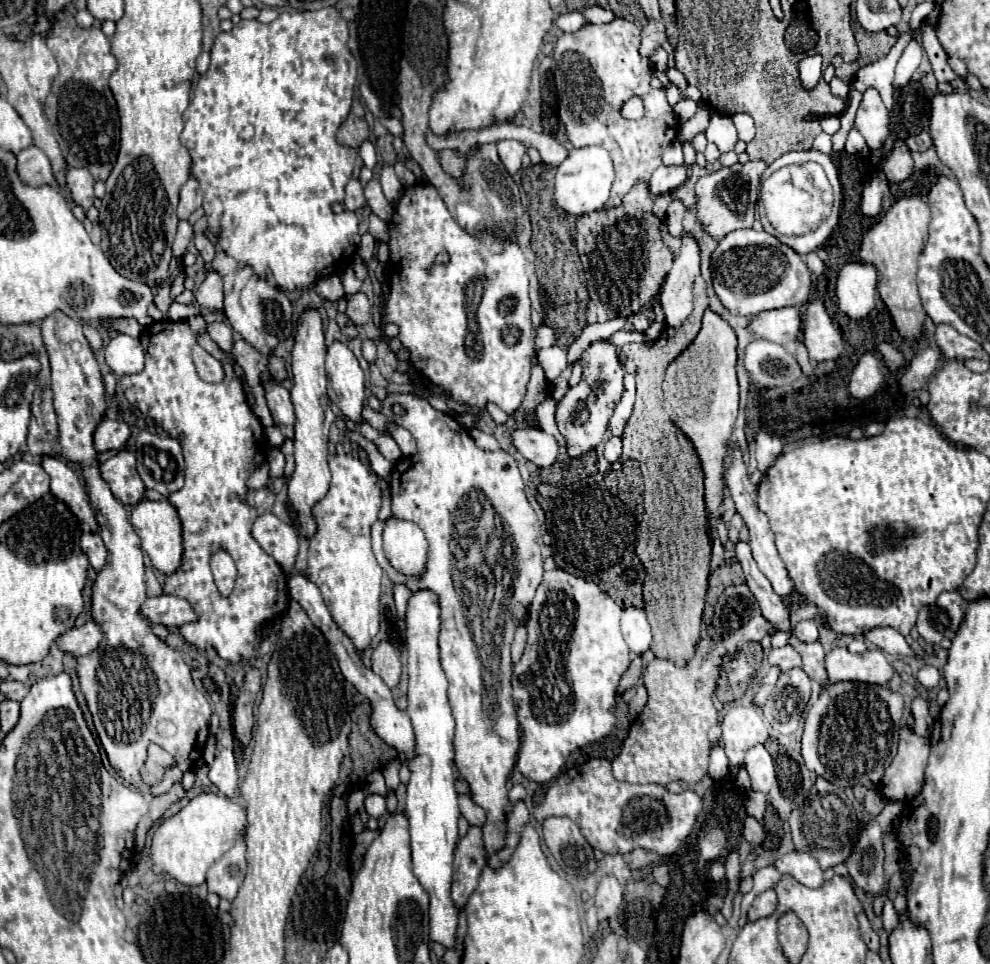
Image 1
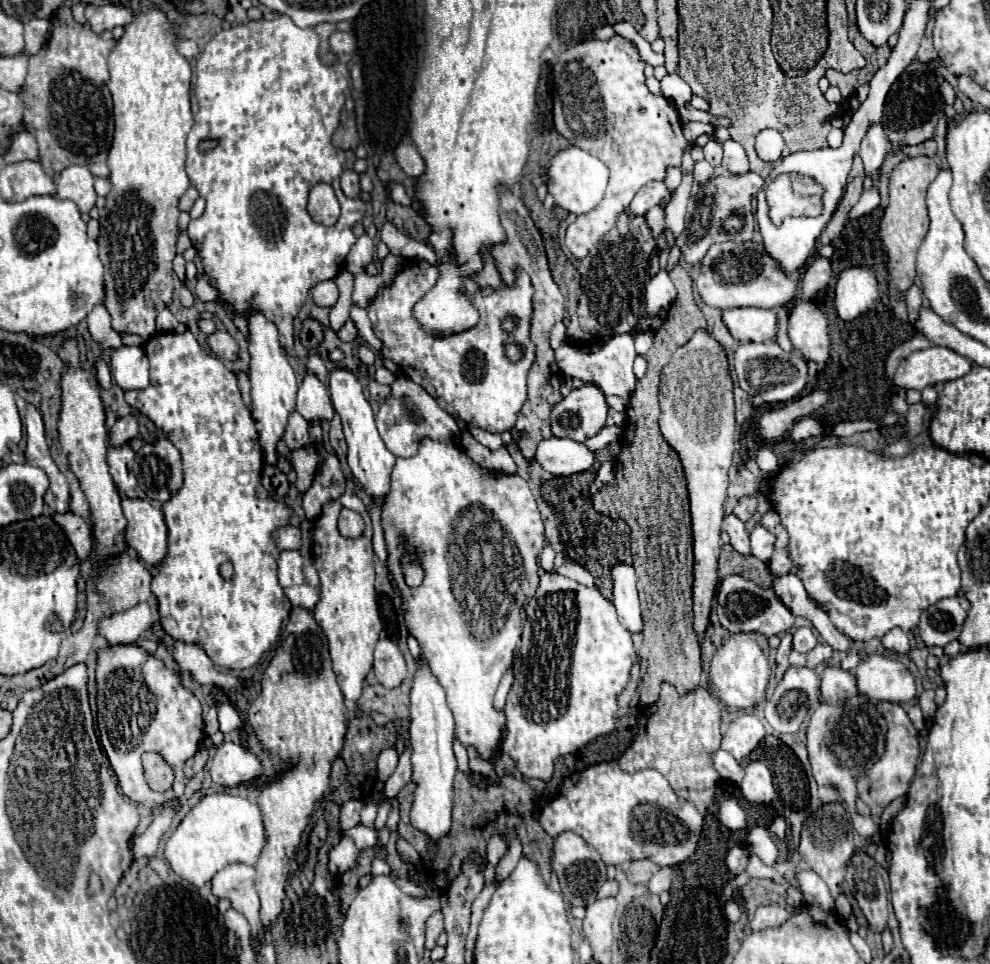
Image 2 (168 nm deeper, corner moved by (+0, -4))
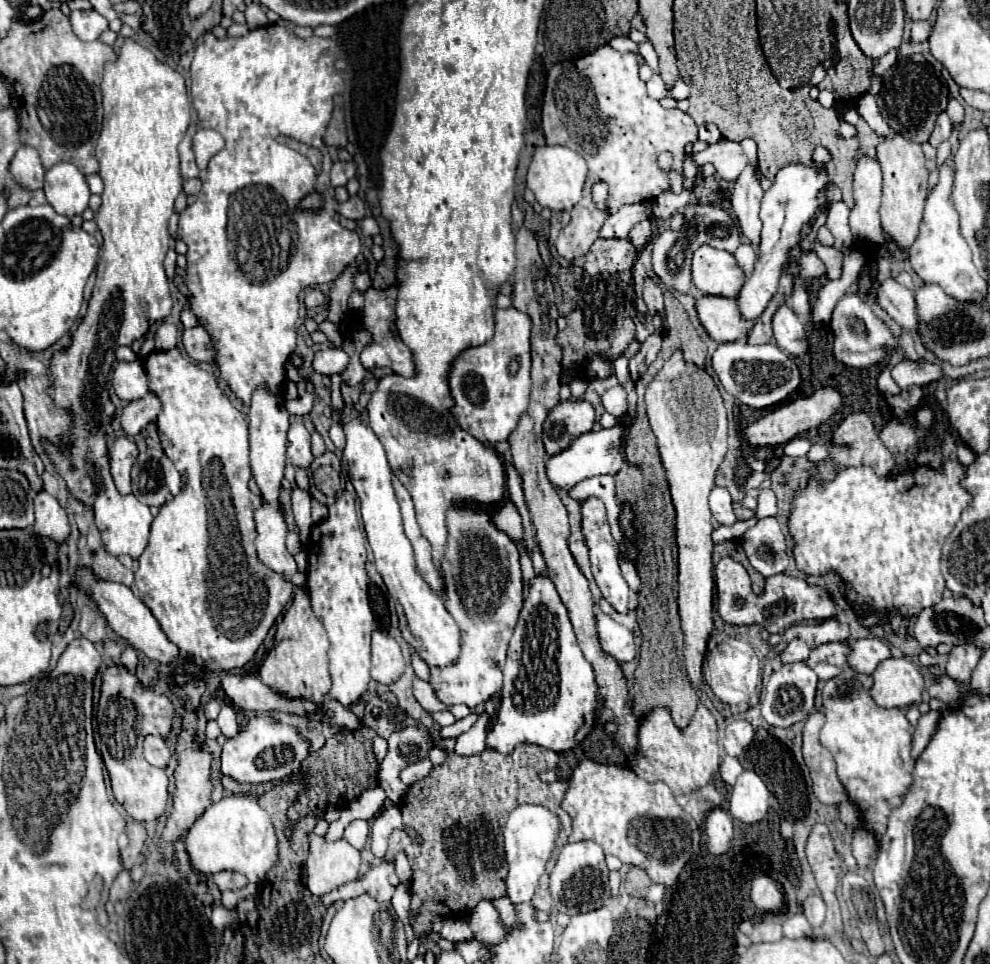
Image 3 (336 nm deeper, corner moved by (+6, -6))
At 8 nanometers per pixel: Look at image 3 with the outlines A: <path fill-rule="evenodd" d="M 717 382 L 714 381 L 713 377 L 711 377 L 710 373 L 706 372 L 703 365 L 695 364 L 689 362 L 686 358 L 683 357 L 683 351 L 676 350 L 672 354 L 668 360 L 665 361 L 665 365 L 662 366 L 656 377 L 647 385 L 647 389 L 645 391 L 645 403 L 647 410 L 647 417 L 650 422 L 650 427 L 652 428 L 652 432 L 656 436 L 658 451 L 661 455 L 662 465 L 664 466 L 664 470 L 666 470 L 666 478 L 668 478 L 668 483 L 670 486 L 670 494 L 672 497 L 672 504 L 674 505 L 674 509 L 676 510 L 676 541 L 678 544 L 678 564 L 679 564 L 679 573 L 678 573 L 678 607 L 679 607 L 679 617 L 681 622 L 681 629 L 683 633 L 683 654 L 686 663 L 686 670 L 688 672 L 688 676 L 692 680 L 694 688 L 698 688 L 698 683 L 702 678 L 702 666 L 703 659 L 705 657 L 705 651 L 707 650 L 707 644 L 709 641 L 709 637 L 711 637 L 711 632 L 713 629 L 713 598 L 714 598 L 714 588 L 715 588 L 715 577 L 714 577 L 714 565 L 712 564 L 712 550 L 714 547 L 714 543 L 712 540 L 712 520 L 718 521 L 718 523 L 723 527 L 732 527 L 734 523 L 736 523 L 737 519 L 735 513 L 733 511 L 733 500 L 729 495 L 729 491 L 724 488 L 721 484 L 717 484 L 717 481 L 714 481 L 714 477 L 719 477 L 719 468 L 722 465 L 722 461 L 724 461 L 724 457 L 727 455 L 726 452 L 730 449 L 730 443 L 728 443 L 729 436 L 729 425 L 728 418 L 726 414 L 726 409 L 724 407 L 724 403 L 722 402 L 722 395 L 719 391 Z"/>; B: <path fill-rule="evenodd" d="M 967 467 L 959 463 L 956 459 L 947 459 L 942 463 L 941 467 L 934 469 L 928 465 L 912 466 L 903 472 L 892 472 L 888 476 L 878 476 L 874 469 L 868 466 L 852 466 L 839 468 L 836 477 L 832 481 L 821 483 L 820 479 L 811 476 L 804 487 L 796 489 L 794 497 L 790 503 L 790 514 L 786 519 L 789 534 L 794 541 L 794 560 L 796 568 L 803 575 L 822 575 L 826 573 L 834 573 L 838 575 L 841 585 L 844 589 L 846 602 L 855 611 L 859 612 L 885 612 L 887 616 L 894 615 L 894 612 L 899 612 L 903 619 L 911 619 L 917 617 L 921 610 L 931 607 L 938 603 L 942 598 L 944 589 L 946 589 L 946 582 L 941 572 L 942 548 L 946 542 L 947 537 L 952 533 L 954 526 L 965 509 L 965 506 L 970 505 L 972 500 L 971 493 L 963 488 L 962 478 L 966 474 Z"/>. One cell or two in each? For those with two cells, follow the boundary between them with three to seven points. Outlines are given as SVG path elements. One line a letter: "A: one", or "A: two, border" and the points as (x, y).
A: two, border (717, 484), (708, 495), (708, 508), (713, 519)
B: one

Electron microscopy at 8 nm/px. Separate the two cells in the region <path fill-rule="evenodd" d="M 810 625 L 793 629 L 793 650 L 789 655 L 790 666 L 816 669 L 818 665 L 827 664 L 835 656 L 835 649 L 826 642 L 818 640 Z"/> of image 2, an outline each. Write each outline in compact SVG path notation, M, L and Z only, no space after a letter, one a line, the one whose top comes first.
M810 625L793 629L793 650L798 653L809 653L816 647L816 644L821 643L813 631L814 629Z
M821 642L816 644L816 647L809 653L798 653L798 651L792 650L789 655L789 662L790 666L809 667L814 670L818 665L832 661L834 659L831 658L832 655L836 655L835 649L826 642Z

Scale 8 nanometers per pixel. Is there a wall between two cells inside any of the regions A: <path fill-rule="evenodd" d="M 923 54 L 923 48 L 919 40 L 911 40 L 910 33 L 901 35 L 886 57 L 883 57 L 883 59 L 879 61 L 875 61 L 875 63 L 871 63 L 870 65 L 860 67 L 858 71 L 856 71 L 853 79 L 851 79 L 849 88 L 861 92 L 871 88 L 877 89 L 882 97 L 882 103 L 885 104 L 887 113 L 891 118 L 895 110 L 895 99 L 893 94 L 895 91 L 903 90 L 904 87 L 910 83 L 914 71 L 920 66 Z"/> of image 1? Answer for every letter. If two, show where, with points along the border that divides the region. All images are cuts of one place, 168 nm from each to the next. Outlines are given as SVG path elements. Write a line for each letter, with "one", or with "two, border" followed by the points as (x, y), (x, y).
A: two, border (911, 40), (903, 49), (894, 68), (892, 87), (895, 90)

